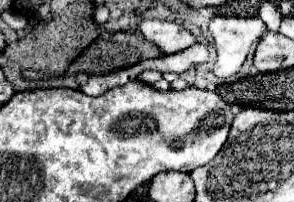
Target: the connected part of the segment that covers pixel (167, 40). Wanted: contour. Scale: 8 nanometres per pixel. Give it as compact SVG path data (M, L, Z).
M143 20L139 24L139 30L145 40L157 44L161 54L175 54L197 42L187 28L167 20Z

